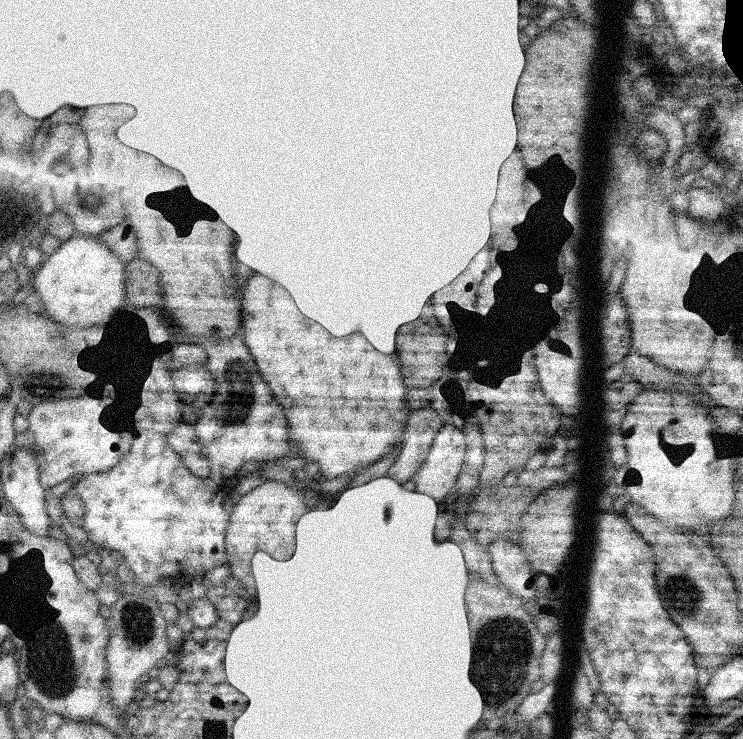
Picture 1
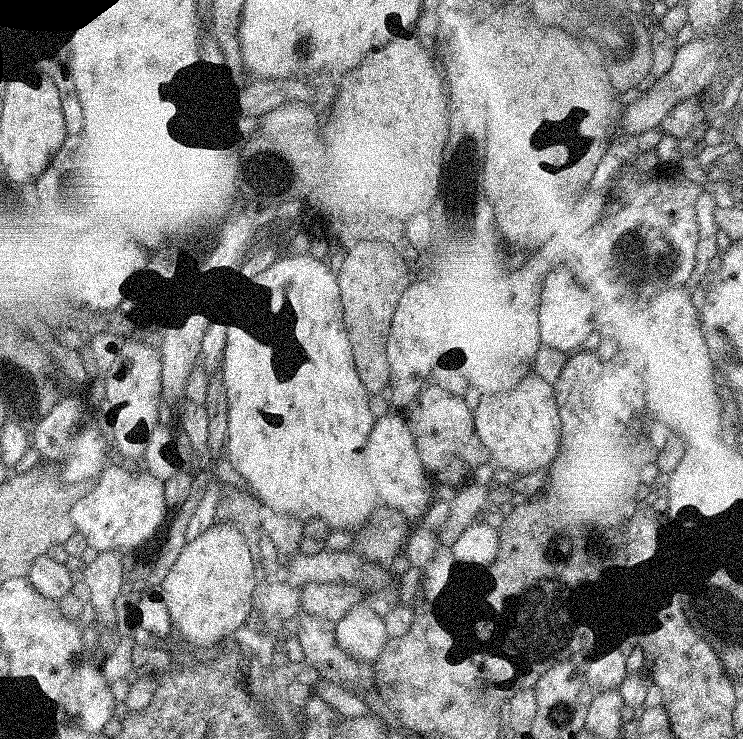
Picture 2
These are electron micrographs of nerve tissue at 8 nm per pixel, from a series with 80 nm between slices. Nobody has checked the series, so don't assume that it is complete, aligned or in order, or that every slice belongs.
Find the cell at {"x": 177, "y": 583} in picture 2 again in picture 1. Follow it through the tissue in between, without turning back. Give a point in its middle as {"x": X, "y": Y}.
{"x": 267, "y": 528}

